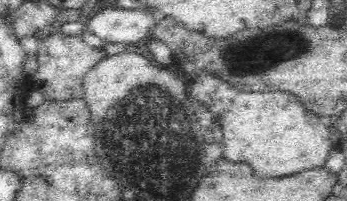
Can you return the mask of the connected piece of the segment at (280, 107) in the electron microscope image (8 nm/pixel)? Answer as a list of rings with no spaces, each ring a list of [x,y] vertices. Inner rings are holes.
[[[201,75],[188,87],[191,95],[203,102],[203,105],[215,114],[221,114],[223,120],[222,140],[223,156],[231,161],[243,161],[251,167],[253,175],[257,177],[289,177],[307,169],[324,168],[329,155],[331,144],[328,140],[328,129],[324,120],[313,117],[305,109],[302,101],[295,95],[283,92],[255,92],[245,93],[235,91],[228,83],[211,75]]]

